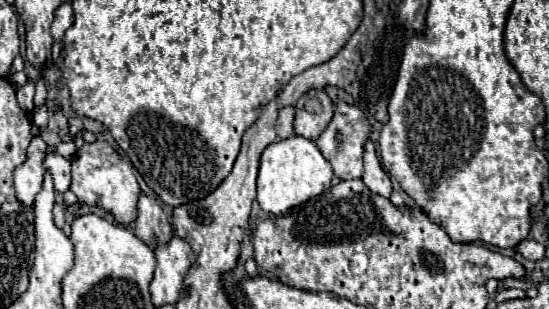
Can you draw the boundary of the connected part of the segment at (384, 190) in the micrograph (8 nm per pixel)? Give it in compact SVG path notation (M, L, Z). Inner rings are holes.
M371 140L365 144L365 174L363 174L363 182L371 192L375 192L379 196L385 196L385 198L391 196L391 190L393 190L391 180L385 174L385 170L381 168L379 158L375 154L375 146L373 146Z

